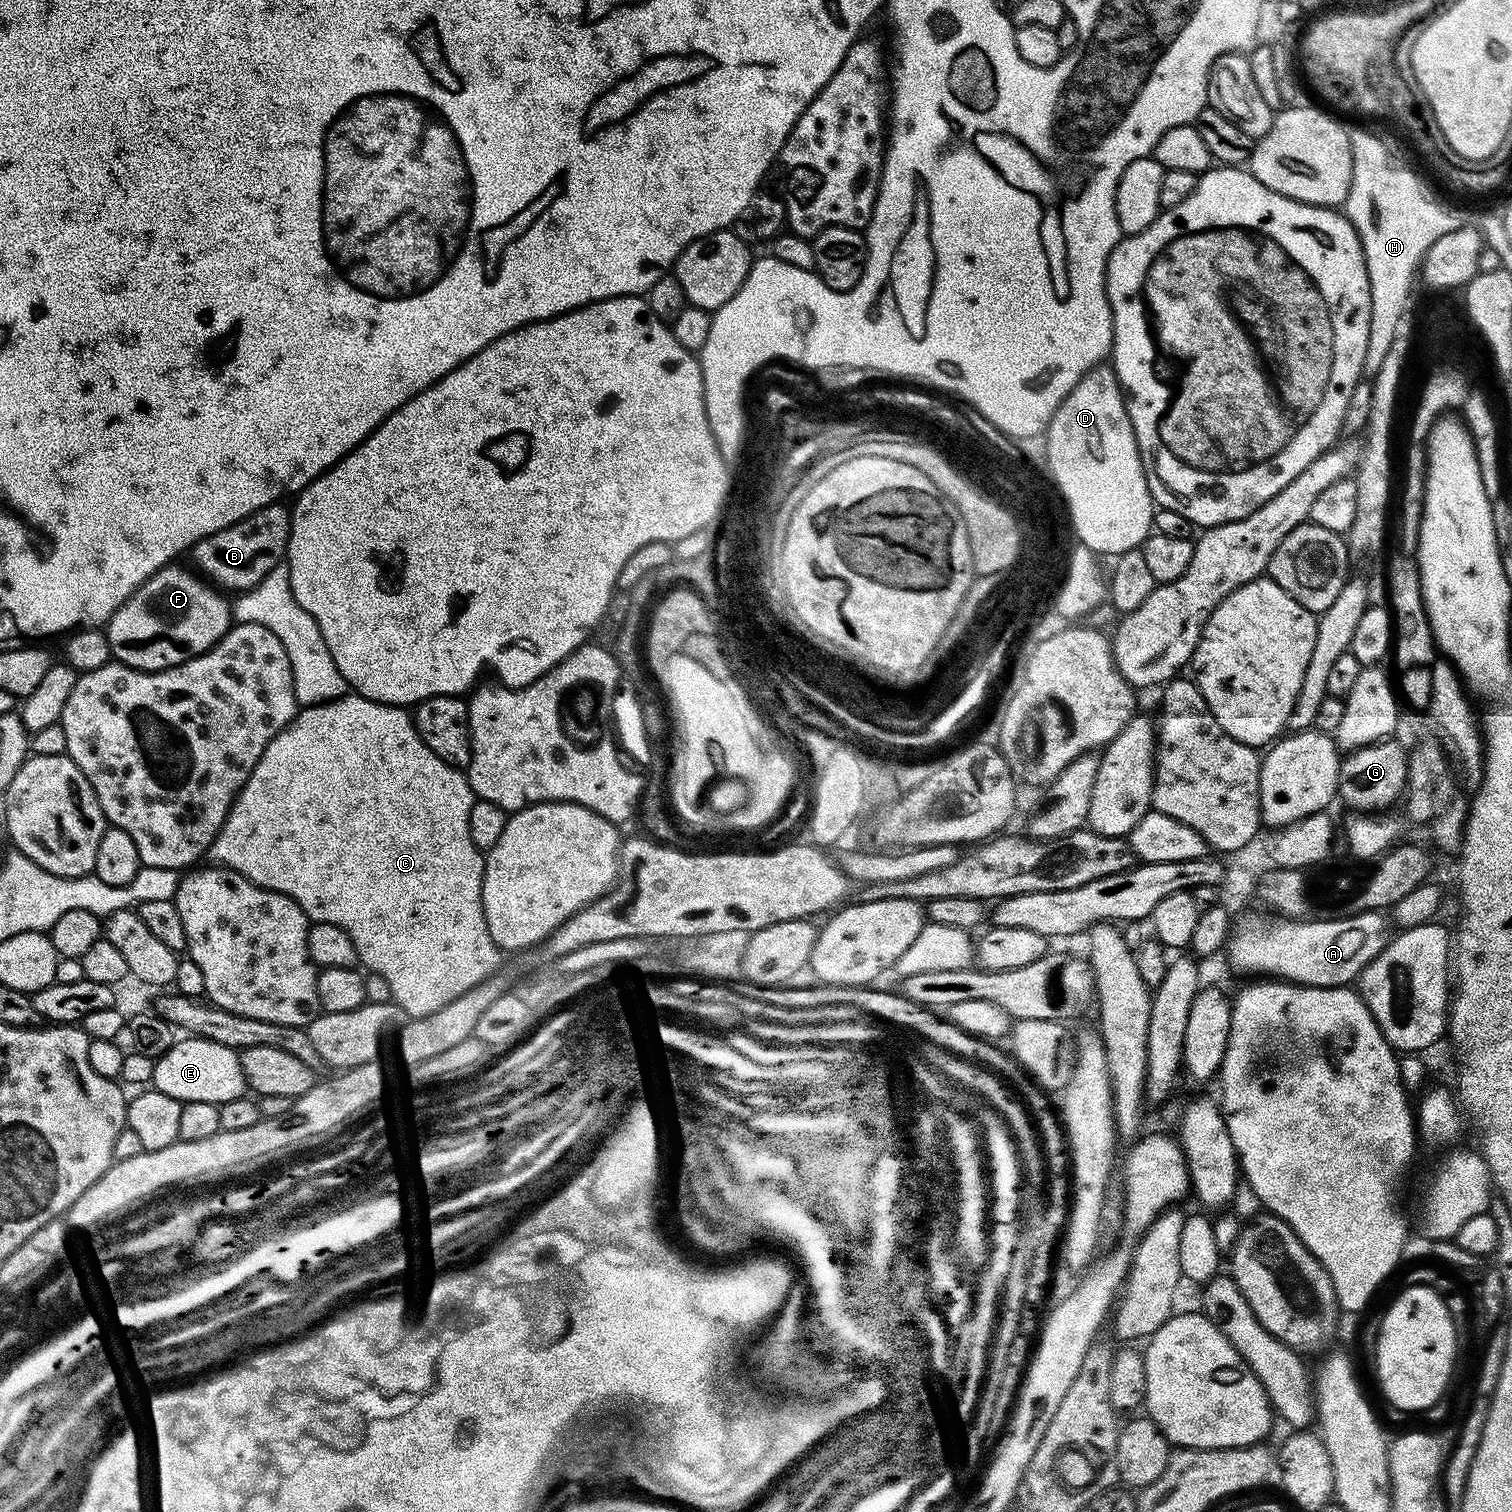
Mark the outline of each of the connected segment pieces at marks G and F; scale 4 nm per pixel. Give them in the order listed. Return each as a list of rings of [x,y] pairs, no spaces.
[[[1396,738],[1379,740],[1377,744],[1367,744],[1347,753],[1340,761],[1340,777],[1338,778],[1339,803],[1353,808],[1356,814],[1380,814],[1396,799],[1405,795],[1408,788],[1409,749],[1403,748]]]
[[[173,562],[166,568],[158,569],[142,587],[130,594],[130,598],[122,601],[120,609],[108,619],[106,635],[110,650],[113,657],[128,668],[138,668],[142,672],[161,672],[164,668],[184,664],[187,660],[201,656],[203,652],[209,652],[233,627],[232,604],[227,600],[229,597],[191,567],[179,568],[178,565]]]

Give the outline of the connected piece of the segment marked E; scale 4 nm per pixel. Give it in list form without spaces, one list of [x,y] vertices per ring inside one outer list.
[[[201,1038],[177,1039],[172,1048],[156,1061],[152,1084],[155,1091],[170,1094],[170,1098],[175,1100],[206,1102],[217,1106],[245,1095],[246,1092],[240,1052],[220,1045],[218,1041]]]

